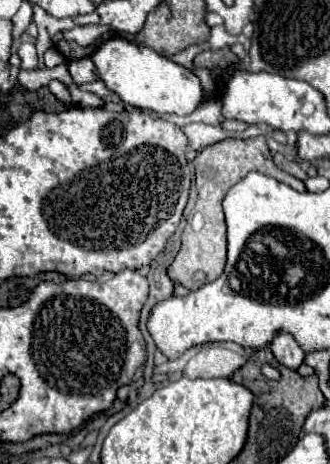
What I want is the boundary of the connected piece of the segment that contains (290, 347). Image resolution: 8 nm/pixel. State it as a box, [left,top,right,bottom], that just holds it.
[272,332,306,370]

